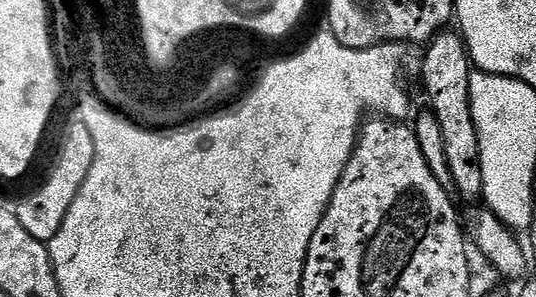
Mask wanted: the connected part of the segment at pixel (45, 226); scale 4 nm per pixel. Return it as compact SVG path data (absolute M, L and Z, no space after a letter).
M78 120L66 134L62 142L62 151L50 170L50 175L42 182L39 190L31 192L16 205L16 213L24 232L36 236L36 240L49 244L60 232L60 224L64 224L64 216L68 216L68 208L72 208L72 200L84 188L84 180L88 180L88 172L92 172L92 160L96 156L96 144L92 144L92 132L88 132L85 124Z

